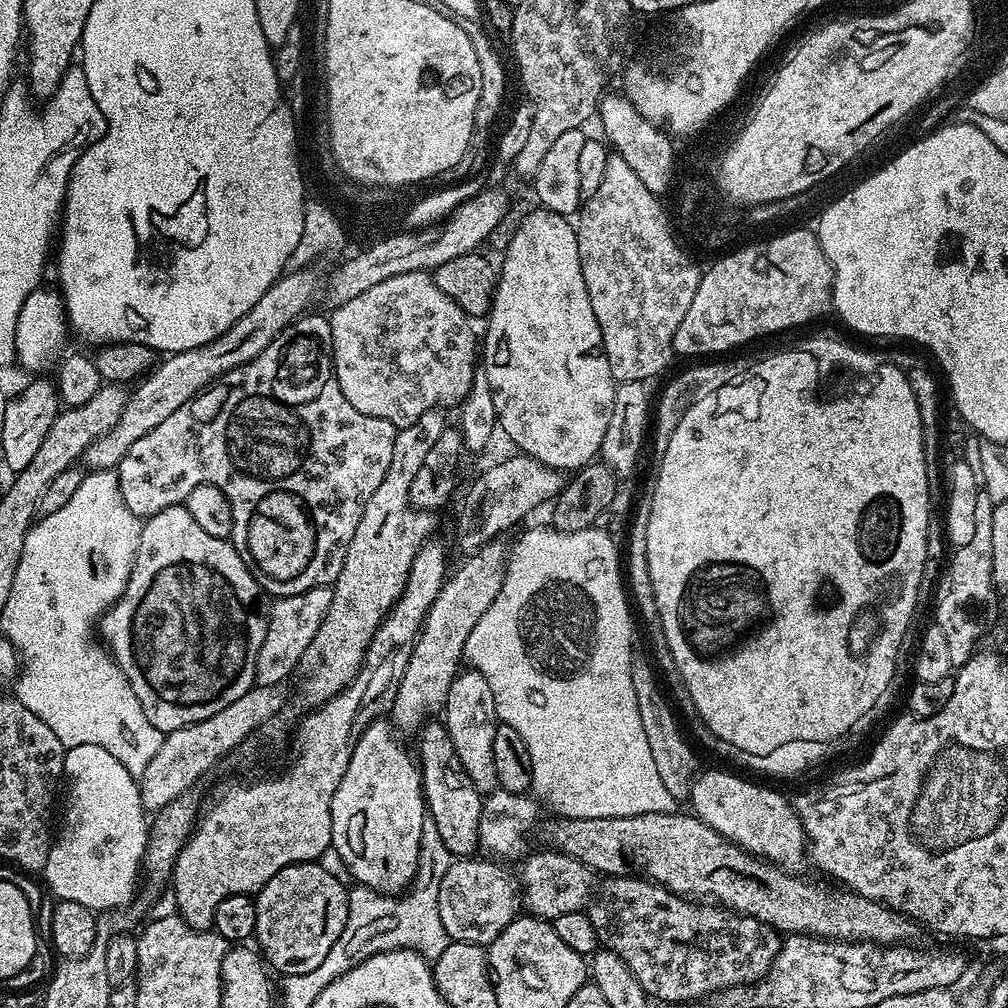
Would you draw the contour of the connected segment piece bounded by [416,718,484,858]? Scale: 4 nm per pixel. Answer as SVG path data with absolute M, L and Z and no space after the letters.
M429 719L420 729L418 739L420 787L424 789L427 815L434 818L439 837L453 857L471 857L475 853L472 851L480 848L480 815L484 805L482 793L476 789L474 782L470 782L470 774L462 770L462 762L458 762L458 754L454 754L454 742L450 742L450 734L439 719Z

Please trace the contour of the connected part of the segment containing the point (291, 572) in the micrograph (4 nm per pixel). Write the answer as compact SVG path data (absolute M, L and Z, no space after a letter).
M305 314L300 319L289 324L288 327L278 333L274 338L274 342L270 342L270 346L266 346L266 350L262 350L262 354L258 354L258 358L254 358L248 364L244 364L241 368L230 370L225 376L220 377L214 384L208 385L204 391L199 392L194 398L190 398L190 402L186 402L186 406L178 406L178 410L174 410L174 414L170 414L170 418L164 419L159 426L154 426L154 430L150 430L150 434L146 434L143 438L138 438L138 442L134 442L134 446L130 446L130 450L126 450L126 458L122 458L120 467L120 489L122 490L122 498L126 502L128 509L136 516L147 518L158 514L167 508L175 508L183 505L184 499L190 494L190 490L194 490L194 486L199 484L213 484L222 490L222 494L226 494L226 498L232 507L232 535L230 543L236 547L236 552L242 558L242 562L250 570L250 574L259 582L261 589L265 593L273 592L273 597L279 598L289 596L290 594L302 594L306 590L310 590L319 584L333 585L338 578L338 574L342 570L342 562L346 562L346 550L350 550L350 542L354 539L354 530L358 530L358 522L362 522L362 510L366 510L366 502L370 502L374 490L378 490L378 486L382 486L382 478L386 478L386 470L390 466L390 458L394 458L394 438L397 429L390 422L386 422L386 418L374 418L370 414L362 414L362 410L354 410L354 406L350 406L350 402L346 402L346 394L342 394L342 390L338 386L338 378L336 377L336 367L332 361L332 326L327 315L312 316L313 314Z

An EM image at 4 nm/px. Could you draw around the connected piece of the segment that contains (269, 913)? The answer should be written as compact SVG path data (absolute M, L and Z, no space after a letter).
M309 862L286 866L255 893L255 943L263 959L284 976L315 970L337 942L346 924L349 889L322 865L320 862Z

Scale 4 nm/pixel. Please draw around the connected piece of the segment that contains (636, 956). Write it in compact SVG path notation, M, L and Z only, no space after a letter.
M630 875L630 876L611 876L595 889L594 895L590 903L587 905L586 911L590 922L594 922L594 930L598 930L598 938L601 945L605 948L614 950L616 954L624 962L630 966L630 970L634 970L634 978L638 978L638 982L642 982L642 990L646 990L649 997L660 1000L692 1000L695 996L704 996L707 992L715 992L720 994L724 989L735 986L736 984L752 985L759 981L768 972L771 967L775 956L778 954L781 946L782 936L776 929L768 924L762 923L761 920L756 920L752 916L743 916L740 912L731 911L723 906L717 906L712 902L697 902L692 898L685 898L676 895L675 892L664 887L663 884L655 883L643 876Z

